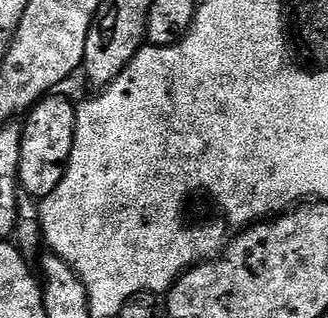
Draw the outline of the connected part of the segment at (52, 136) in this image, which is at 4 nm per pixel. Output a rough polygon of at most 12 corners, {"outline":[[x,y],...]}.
{"outline":[[48,95],[22,122],[19,187],[42,199],[73,151],[74,104]]}

